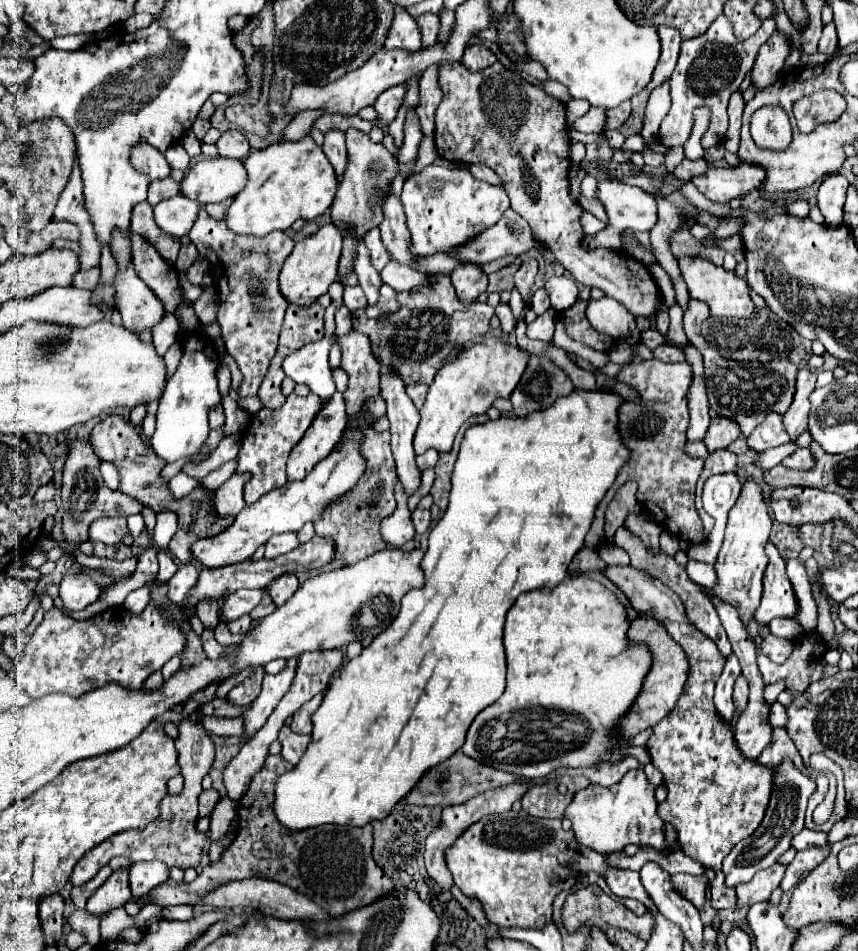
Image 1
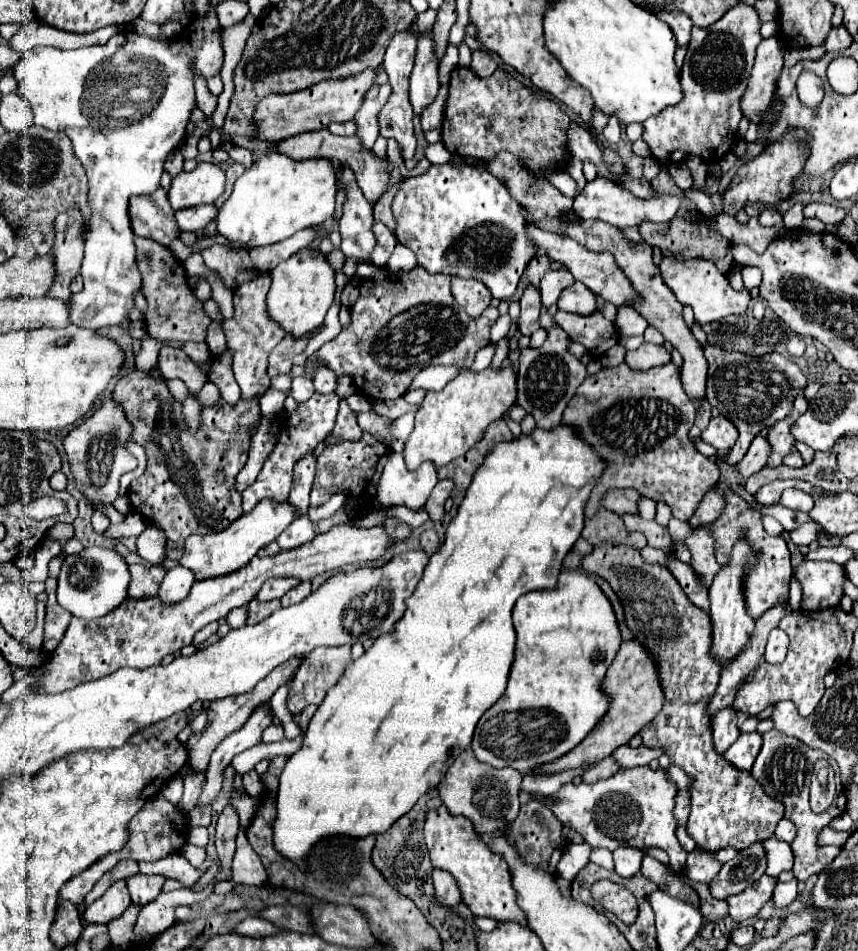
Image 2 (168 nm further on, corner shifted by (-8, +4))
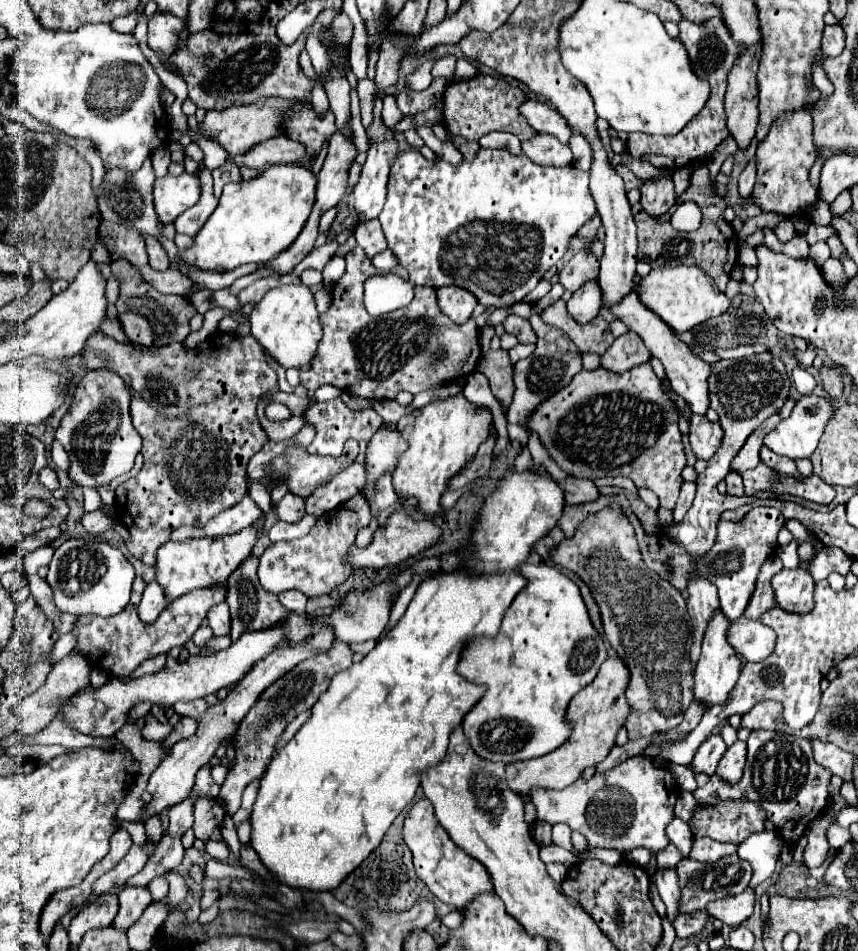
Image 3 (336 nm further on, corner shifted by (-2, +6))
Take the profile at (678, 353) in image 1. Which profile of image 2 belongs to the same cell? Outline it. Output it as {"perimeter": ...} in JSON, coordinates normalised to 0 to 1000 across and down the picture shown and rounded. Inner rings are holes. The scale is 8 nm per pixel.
{"perimeter":[[[749,361],[745,367],[731,369],[731,373],[728,373],[728,382],[731,382],[738,390],[754,390],[754,388],[759,388],[759,386],[775,384],[777,380],[782,380],[782,375],[780,375],[780,371],[775,369],[775,365],[761,363],[761,361]]]}

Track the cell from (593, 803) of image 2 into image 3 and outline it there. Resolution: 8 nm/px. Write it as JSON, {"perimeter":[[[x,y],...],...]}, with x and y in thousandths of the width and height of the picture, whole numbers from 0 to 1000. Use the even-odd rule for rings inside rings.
{"perimeter":[[[740,794],[707,813],[693,813],[686,821],[672,819],[654,832],[624,828],[617,840],[626,849],[626,861],[635,865],[661,865],[675,874],[686,891],[719,893],[733,897],[740,891],[752,891],[768,897],[780,889],[775,870],[784,863],[789,842],[789,825],[777,807],[763,807],[759,798]]]}

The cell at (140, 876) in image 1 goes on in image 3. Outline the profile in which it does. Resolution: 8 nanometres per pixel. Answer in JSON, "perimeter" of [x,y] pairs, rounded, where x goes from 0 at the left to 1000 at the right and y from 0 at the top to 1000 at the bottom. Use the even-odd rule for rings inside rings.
{"perimeter":[[[146,931],[146,935],[139,937],[139,960],[132,973],[139,977],[150,977],[167,962],[167,958],[176,952],[176,947],[178,945],[171,931],[169,933]]]}

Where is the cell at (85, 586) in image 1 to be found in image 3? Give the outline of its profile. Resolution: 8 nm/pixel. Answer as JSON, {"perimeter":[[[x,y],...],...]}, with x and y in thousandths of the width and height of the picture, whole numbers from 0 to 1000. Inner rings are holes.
{"perimeter":[[[78,567],[73,569],[57,592],[55,613],[62,619],[62,630],[69,642],[83,647],[115,647],[129,649],[141,645],[153,628],[153,613],[157,598],[150,588],[125,569],[111,567]]]}

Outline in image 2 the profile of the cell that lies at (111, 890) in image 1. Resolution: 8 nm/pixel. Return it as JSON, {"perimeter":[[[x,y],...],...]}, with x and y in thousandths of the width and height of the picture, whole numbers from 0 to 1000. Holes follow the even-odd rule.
{"perimeter":[[[134,926],[120,943],[115,943],[111,950],[99,954],[97,966],[101,973],[125,973],[127,968],[136,966],[143,962],[143,958],[153,952],[150,937],[146,926]]]}

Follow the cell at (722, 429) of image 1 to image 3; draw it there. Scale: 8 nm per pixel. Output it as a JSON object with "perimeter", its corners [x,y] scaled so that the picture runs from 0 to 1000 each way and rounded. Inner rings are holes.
{"perimeter":[[[822,436],[805,438],[803,464],[812,483],[829,483],[843,464],[843,451],[838,445],[829,445]]]}

